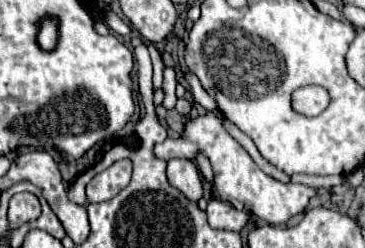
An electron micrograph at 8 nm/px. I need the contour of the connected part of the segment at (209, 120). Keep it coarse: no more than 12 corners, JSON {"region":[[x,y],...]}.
{"region":[[190,118],[154,148],[160,160],[204,150],[214,192],[272,226],[304,212],[314,188],[266,176],[222,122]]}

